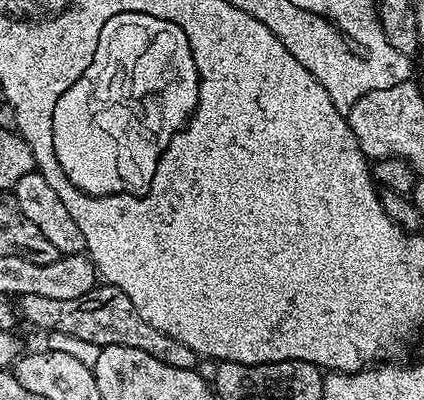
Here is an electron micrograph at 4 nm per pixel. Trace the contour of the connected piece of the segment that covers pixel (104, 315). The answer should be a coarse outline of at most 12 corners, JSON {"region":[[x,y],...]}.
{"region":[[118,286],[75,300],[20,295],[35,329],[139,348],[171,368],[199,355],[160,334]]}

